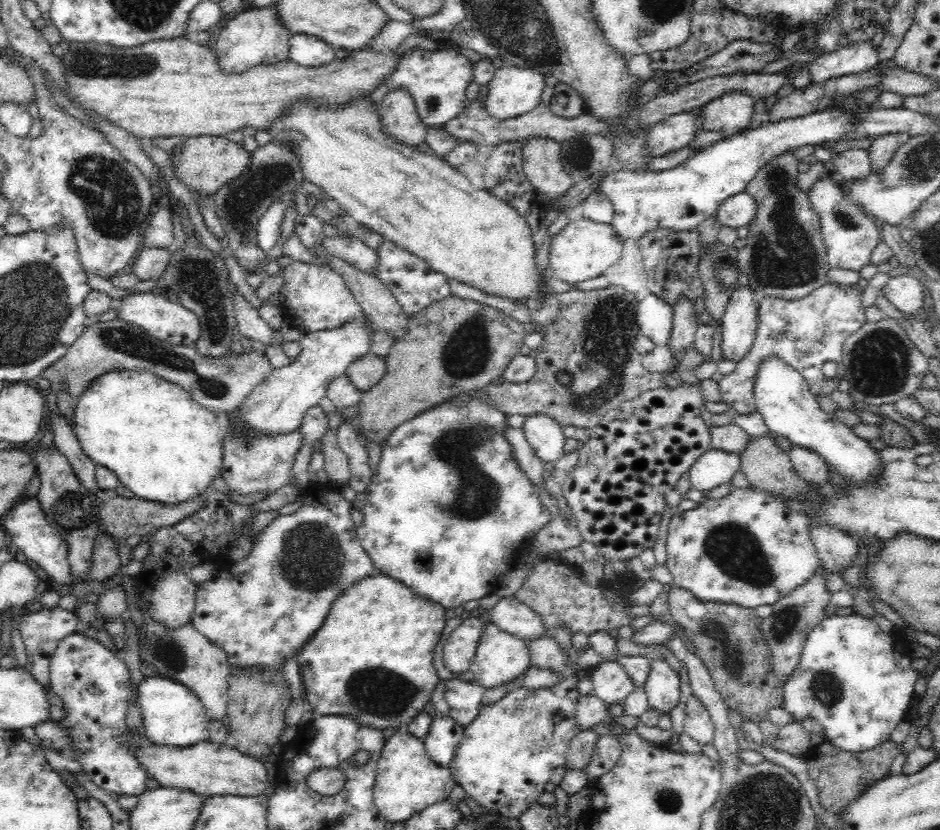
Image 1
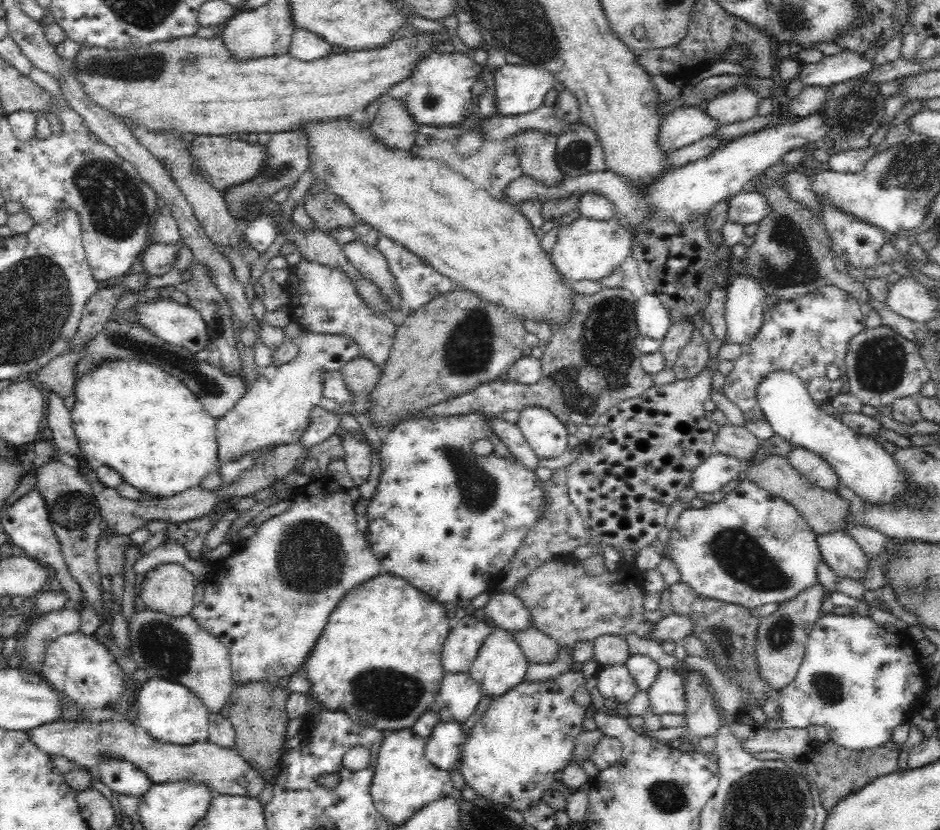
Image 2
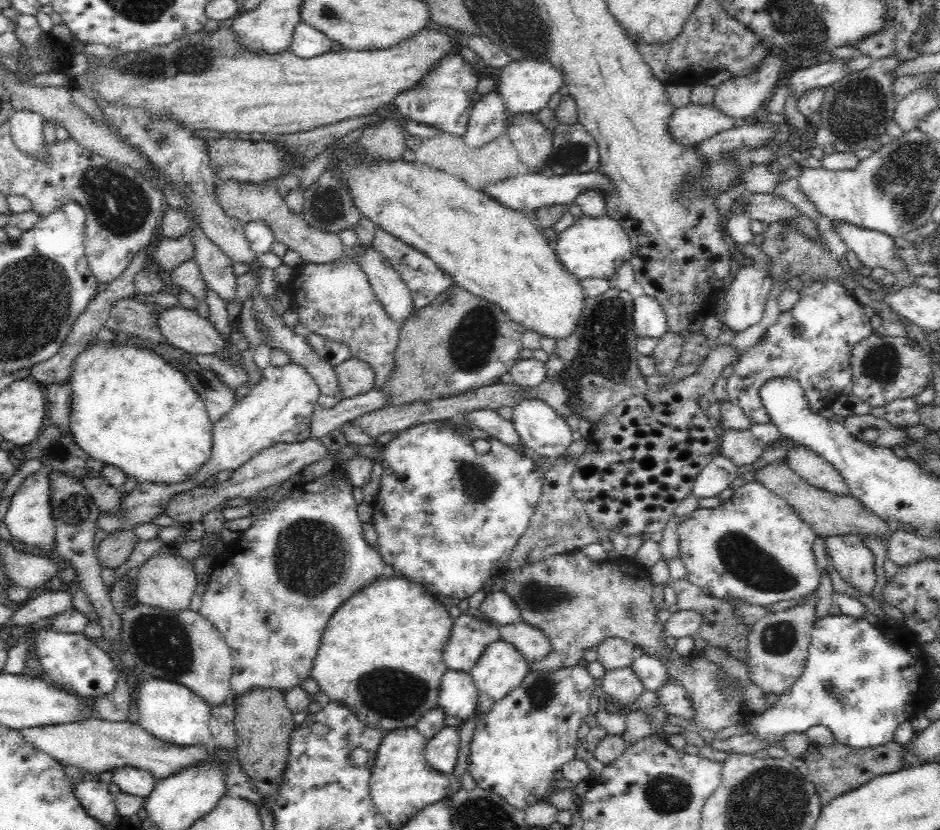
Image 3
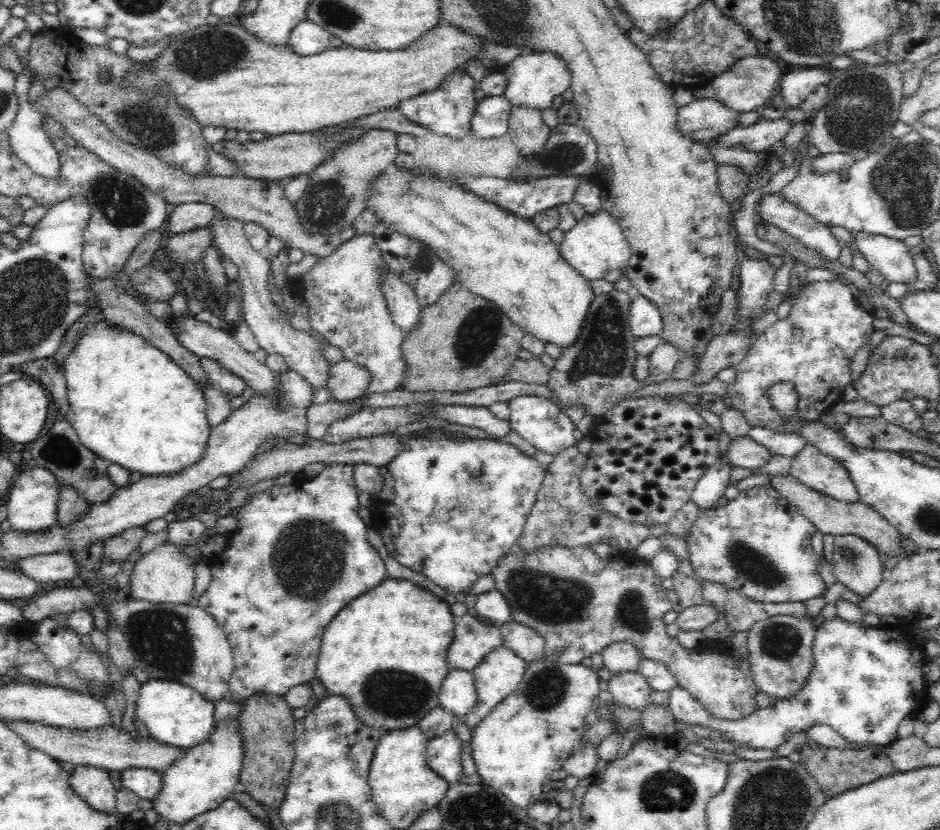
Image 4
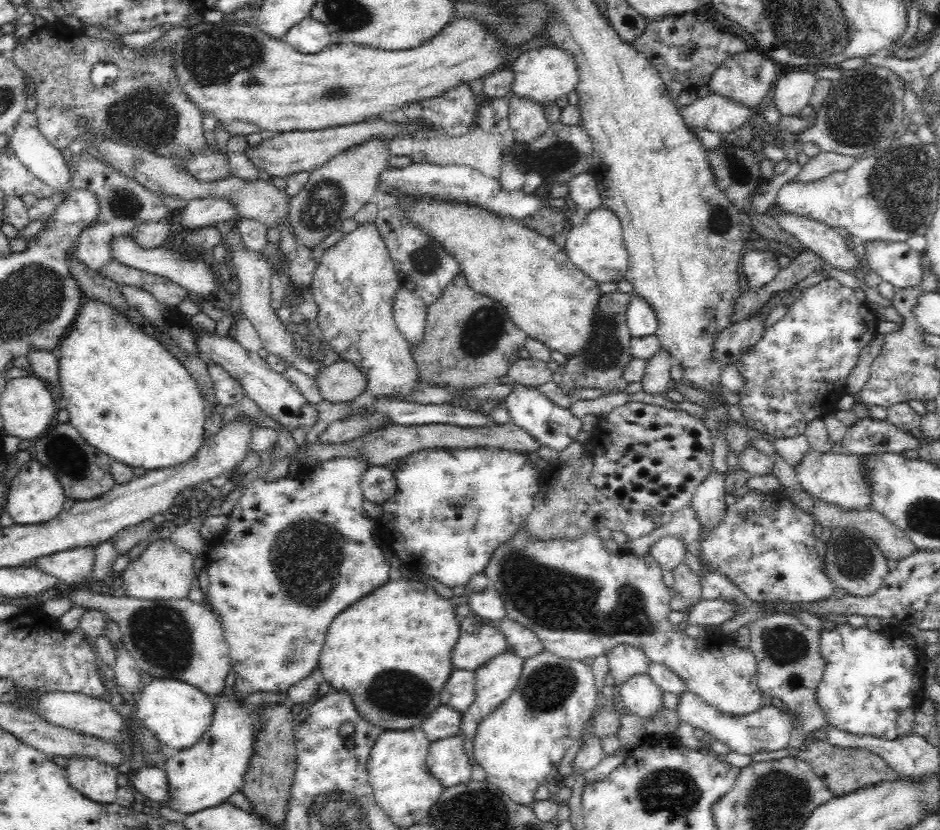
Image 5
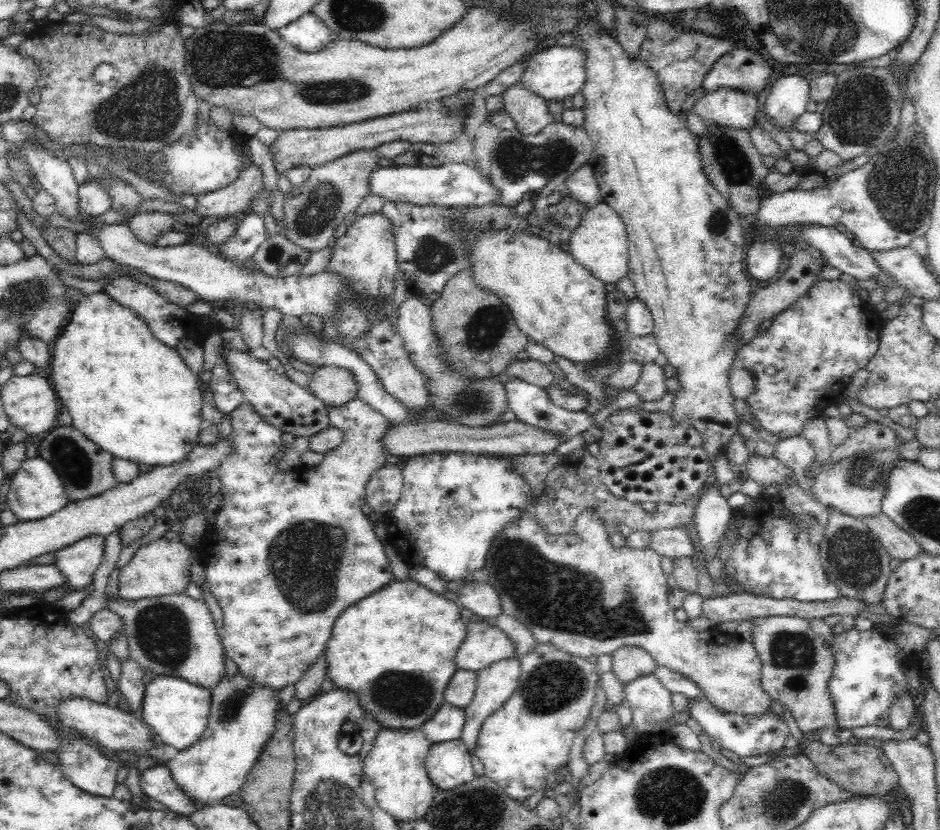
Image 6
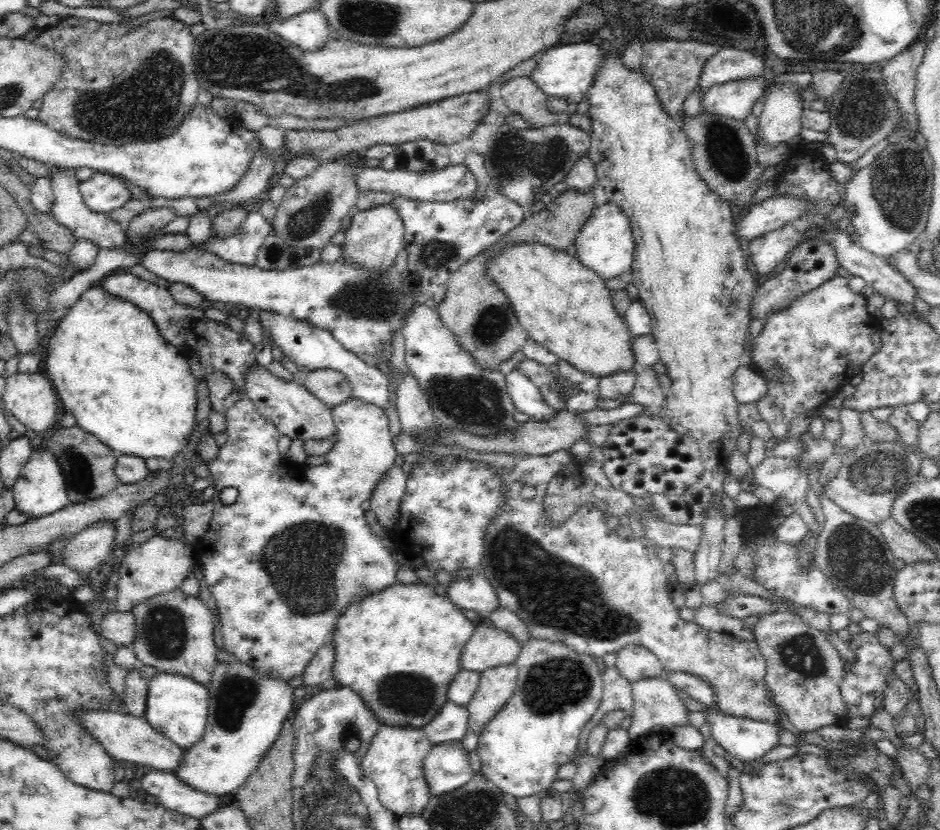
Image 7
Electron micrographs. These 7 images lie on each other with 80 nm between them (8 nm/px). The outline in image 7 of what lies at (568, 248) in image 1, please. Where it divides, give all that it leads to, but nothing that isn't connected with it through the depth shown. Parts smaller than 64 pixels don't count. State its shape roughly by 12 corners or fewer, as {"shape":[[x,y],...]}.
{"shape":[[610,201],[578,230],[575,256],[605,281],[630,271],[628,217]]}

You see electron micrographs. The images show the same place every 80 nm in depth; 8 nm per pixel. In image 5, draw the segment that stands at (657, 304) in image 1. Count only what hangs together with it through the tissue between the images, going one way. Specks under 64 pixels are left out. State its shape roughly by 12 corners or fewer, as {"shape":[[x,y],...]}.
{"shape":[[631,297],[625,317],[632,337],[651,336],[659,320],[649,302]]}

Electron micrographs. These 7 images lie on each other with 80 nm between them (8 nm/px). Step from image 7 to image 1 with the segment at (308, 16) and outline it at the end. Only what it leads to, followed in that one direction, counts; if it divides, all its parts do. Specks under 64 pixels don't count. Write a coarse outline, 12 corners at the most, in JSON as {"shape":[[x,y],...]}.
{"shape":[[316,36],[290,37],[289,58],[302,67],[336,60],[336,48]]}

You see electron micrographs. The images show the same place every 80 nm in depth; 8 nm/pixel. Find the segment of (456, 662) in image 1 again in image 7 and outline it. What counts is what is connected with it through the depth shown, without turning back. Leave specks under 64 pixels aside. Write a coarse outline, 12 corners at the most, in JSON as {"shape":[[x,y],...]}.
{"shape":[[474,626],[459,658],[482,672],[512,664],[522,646],[507,632]]}

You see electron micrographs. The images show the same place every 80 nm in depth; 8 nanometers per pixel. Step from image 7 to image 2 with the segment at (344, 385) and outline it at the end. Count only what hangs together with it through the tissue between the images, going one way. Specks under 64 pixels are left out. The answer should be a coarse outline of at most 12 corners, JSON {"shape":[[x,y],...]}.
{"shape":[[358,357],[342,368],[352,395],[366,396],[382,367]]}

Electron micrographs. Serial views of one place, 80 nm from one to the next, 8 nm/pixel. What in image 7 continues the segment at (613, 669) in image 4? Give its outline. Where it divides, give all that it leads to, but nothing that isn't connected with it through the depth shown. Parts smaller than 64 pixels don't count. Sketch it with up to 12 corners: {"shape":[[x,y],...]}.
{"shape":[[636,645],[616,652],[615,667],[630,683],[664,670],[656,655]]}

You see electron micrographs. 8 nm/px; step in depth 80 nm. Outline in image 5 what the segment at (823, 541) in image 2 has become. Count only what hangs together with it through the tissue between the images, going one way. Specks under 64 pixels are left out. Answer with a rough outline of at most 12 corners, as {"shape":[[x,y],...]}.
{"shape":[[834,529],[825,573],[836,587],[872,596],[889,573],[878,545]]}

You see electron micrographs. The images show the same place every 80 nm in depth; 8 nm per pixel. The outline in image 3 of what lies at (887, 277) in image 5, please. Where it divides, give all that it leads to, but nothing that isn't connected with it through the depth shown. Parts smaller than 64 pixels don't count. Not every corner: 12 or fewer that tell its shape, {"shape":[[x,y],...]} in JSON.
{"shape":[[832,220],[860,266],[905,277],[898,241],[883,232]]}

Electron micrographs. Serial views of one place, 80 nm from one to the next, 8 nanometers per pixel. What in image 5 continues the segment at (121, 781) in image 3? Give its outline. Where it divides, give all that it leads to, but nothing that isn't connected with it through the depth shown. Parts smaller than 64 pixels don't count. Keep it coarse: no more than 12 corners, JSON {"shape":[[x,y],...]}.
{"shape":[[140,767],[127,773],[128,786],[148,800],[166,802],[163,768]]}

